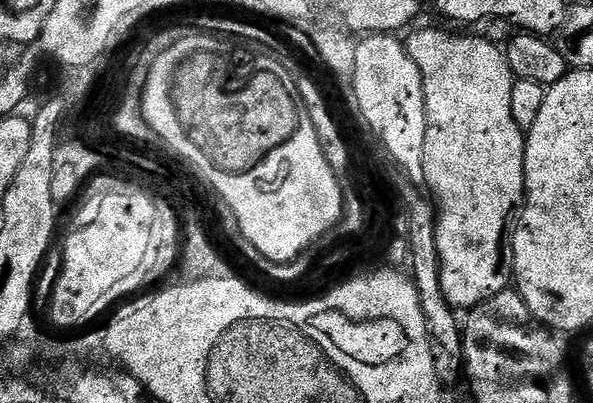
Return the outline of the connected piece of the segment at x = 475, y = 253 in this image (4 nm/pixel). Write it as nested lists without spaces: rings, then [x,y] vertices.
[[[420,29],[412,38],[407,38],[406,48],[408,54],[418,63],[420,74],[424,76],[424,102],[428,126],[426,127],[426,147],[424,148],[424,181],[432,188],[431,200],[436,210],[436,242],[440,256],[440,278],[442,279],[442,295],[457,311],[471,311],[481,305],[486,299],[498,295],[513,284],[514,251],[512,250],[512,229],[510,222],[517,216],[518,210],[524,203],[524,143],[525,130],[514,123],[514,114],[510,112],[510,91],[512,90],[512,68],[508,62],[507,52],[500,49],[492,41],[484,37],[459,37],[456,33],[443,33],[440,29]]]

